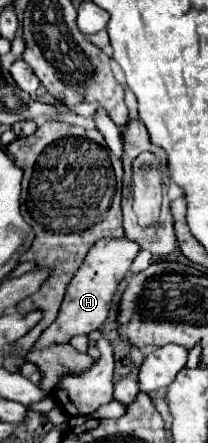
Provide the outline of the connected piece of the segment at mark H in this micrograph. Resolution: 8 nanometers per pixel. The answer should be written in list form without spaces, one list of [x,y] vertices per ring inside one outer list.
[[[105,238],[97,242],[97,246],[89,250],[85,262],[81,264],[81,270],[69,284],[57,320],[41,334],[41,338],[33,344],[33,348],[45,350],[55,344],[67,344],[77,334],[91,334],[93,330],[97,330],[107,320],[115,290],[123,280],[123,276],[127,274],[129,266],[133,264],[137,252],[139,252],[137,242],[129,242],[127,238]]]

